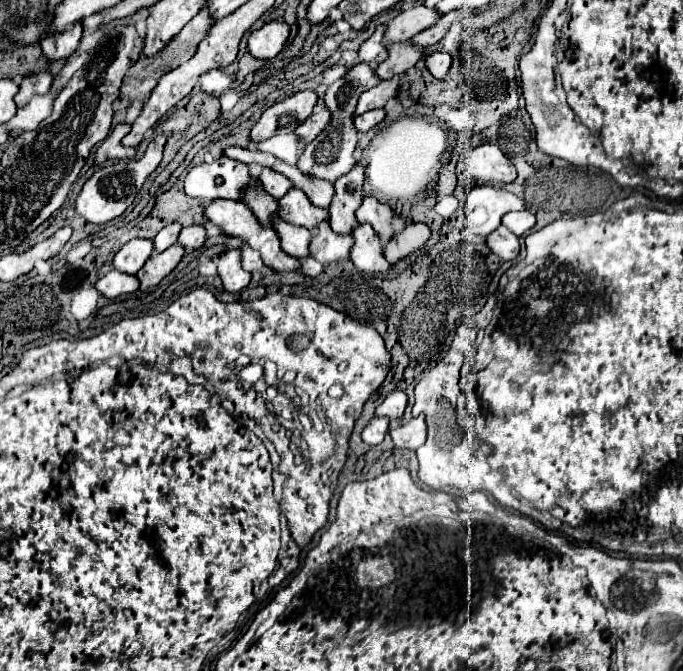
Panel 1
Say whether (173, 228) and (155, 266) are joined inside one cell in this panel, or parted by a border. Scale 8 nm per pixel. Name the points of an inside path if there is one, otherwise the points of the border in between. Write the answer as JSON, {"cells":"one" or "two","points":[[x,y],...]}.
{"cells":"two","points":[[154,251],[165,251],[166,249],[168,249],[168,247],[171,247],[172,245],[178,243]]}

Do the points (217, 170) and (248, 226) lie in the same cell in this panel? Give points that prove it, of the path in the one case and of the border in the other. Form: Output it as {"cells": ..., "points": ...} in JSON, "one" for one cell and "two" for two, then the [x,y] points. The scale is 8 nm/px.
{"cells":"two","points":[[205,205],[210,204],[214,199],[219,198],[241,200]]}

